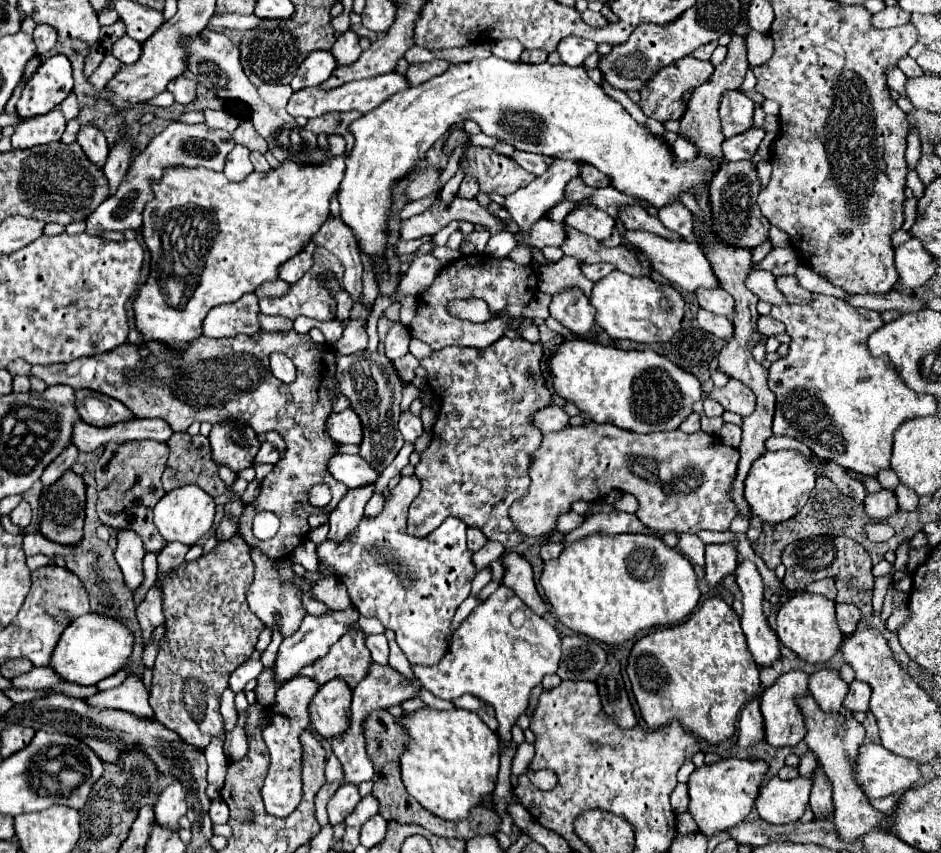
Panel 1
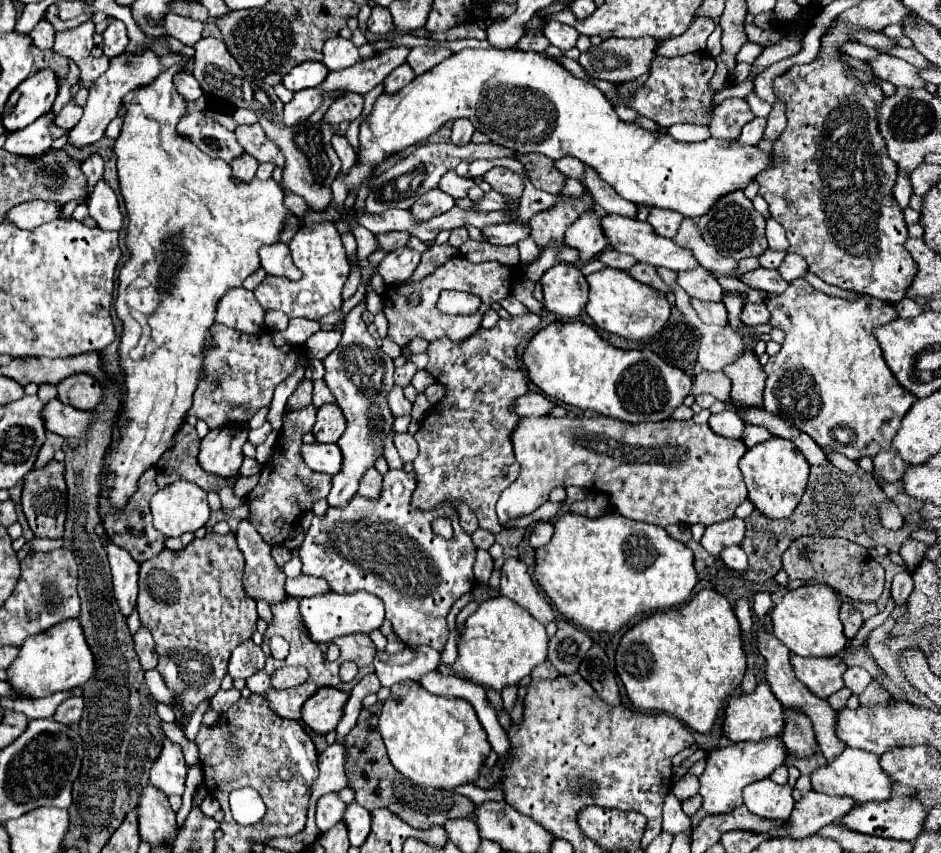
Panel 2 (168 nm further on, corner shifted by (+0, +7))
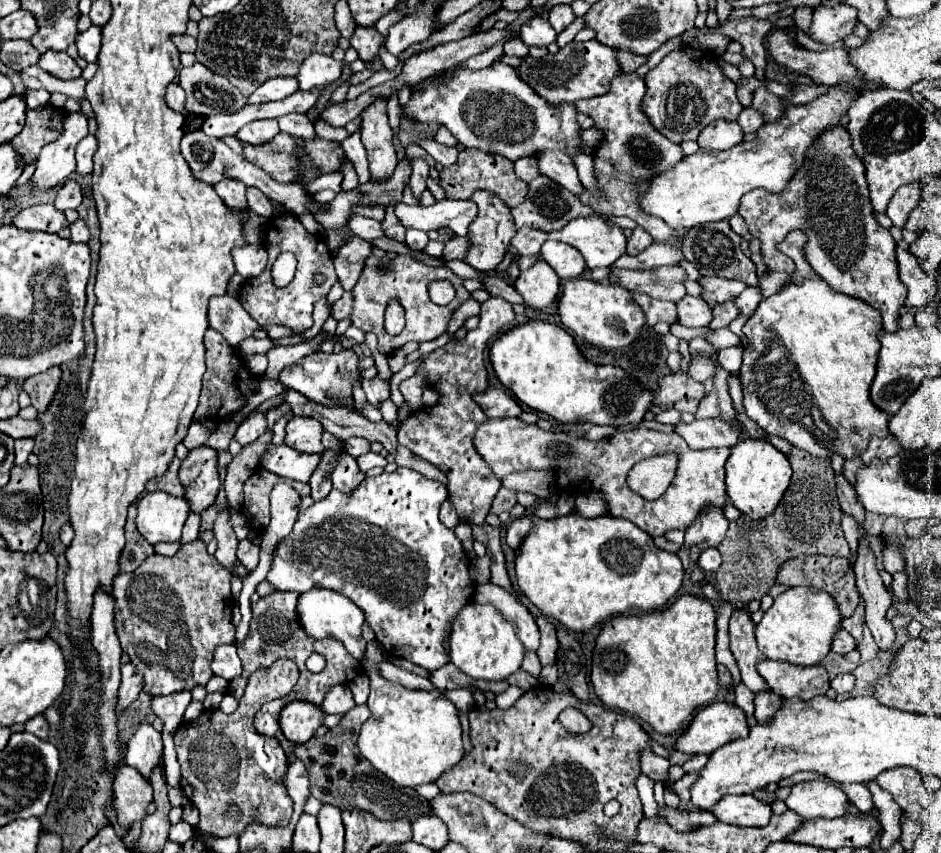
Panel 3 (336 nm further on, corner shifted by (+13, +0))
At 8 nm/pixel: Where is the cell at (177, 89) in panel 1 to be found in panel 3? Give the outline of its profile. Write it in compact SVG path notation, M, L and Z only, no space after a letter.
M172 82L168 86L168 90L166 90L166 102L168 102L168 106L174 112L184 112L184 92L182 92L182 88L176 82Z

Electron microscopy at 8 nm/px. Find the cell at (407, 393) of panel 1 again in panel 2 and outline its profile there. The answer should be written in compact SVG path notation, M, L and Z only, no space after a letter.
M407 361L403 367L395 369L395 383L397 383L397 385L401 385L401 387L407 387L407 385L411 383L411 379L413 379L413 375L415 375L415 373L417 373L415 365L413 365L411 361Z

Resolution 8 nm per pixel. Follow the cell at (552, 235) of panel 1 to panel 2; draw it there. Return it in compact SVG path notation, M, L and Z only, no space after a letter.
M503 223L503 225L493 225L483 229L483 235L487 237L489 243L495 243L495 245L515 245L521 239L529 237L531 229L519 223Z

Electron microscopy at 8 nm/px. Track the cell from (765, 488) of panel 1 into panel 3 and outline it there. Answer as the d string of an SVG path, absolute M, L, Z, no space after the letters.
M744 438L734 448L730 448L730 456L724 468L726 468L726 492L730 502L752 520L760 520L762 516L770 516L770 512L774 512L792 476L788 456L782 454L772 444L754 438Z

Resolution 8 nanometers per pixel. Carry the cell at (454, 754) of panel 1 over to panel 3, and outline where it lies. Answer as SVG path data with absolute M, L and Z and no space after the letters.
M376 640L368 642L364 664L368 666L370 676L368 708L372 716L362 724L358 736L360 754L378 772L400 786L414 788L418 784L436 782L442 772L456 766L464 756L462 726L456 714L458 710L438 690L410 690L380 678L376 670L382 658L380 644Z

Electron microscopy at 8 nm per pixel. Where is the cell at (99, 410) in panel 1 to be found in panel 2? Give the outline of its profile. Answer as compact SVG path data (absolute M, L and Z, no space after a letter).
M79 373L63 379L59 385L59 399L75 409L93 411L103 401L103 389L99 383L93 383L91 375Z

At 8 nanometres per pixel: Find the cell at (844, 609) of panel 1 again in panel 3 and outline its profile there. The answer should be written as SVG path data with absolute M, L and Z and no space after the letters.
M842 628L836 636L834 636L834 642L832 642L832 652L836 652L836 654L848 654L850 650L854 650L856 648L856 640Z

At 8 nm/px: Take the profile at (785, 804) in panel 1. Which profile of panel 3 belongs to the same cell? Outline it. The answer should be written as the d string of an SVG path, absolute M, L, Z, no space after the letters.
M750 794L724 796L718 804L710 808L718 822L734 826L766 826L772 818L772 808L760 804Z

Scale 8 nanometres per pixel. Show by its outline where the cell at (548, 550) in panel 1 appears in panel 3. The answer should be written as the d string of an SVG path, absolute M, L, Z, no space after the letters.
M522 516L522 518L514 520L506 530L506 544L512 550L516 550L522 544L522 540L526 538L526 534L530 532L530 528L532 528L532 518L530 516Z

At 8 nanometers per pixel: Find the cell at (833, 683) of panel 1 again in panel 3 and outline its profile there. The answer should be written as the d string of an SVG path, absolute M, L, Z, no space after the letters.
M762 660L756 664L756 670L770 690L782 698L810 700L818 694L826 694L830 688L828 672L822 666L794 666L790 662Z

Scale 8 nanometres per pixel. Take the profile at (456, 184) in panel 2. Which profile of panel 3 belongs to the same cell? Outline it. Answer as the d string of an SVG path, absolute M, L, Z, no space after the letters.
M411 144L405 149L406 157L413 159L415 157L424 158L429 166L436 166L436 161L424 149L417 144Z

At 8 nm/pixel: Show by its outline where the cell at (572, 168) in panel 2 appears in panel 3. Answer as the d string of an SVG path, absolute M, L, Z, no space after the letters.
M522 158L522 160L516 160L514 162L514 172L520 180L524 182L530 182L534 176L538 176L538 164L534 158Z

